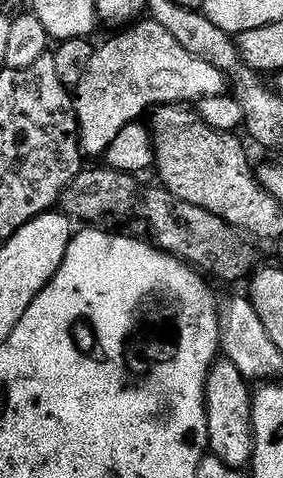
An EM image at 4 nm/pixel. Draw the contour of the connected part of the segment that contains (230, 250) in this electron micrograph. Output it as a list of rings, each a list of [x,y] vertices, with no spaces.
[[[82,169],[66,188],[63,210],[70,218],[78,223],[85,222],[81,224],[105,224],[101,222],[125,222],[128,218],[142,218],[153,233],[152,241],[160,249],[184,260],[198,271],[210,270],[225,282],[237,282],[245,277],[248,279],[254,273],[254,243],[242,231],[207,212],[207,208],[195,208],[195,204],[179,200],[160,184],[141,187],[140,177],[118,170],[100,169]]]

